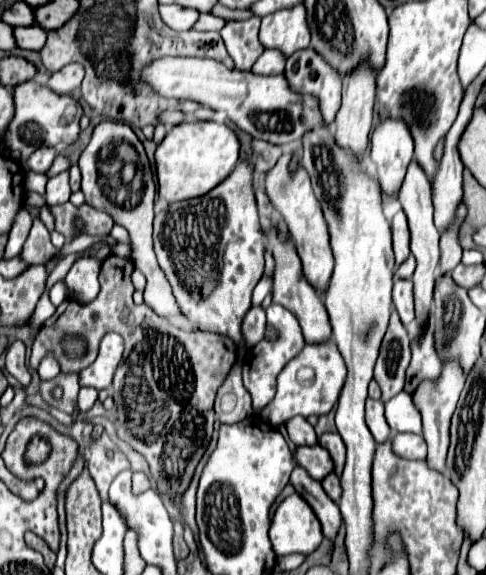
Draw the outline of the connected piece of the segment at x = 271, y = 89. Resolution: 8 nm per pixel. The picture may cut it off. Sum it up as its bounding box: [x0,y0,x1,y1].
[140,56,322,146]

